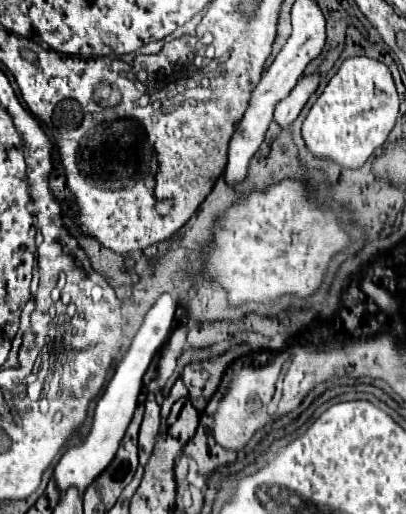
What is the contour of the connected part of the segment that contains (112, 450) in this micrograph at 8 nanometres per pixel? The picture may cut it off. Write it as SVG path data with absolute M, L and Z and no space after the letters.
M165 293L165 295L161 295L157 299L157 303L147 313L147 317L145 317L137 337L133 339L127 355L117 365L115 375L109 381L103 397L97 401L95 415L93 415L93 425L91 425L91 431L89 431L87 439L81 445L75 445L75 447L67 449L67 453L61 457L61 461L53 469L53 481L57 483L57 489L59 489L61 495L67 489L71 489L71 487L75 487L79 491L79 495L83 495L87 485L91 485L91 481L95 481L95 477L103 469L107 469L107 465L115 459L119 443L121 443L121 439L125 435L125 429L131 423L133 411L137 407L137 397L139 397L139 391L141 391L143 375L145 375L153 355L157 353L157 349L169 337L169 331L171 331L171 325L173 325L173 317L175 317L175 309L177 309L175 301L171 299L171 295Z

